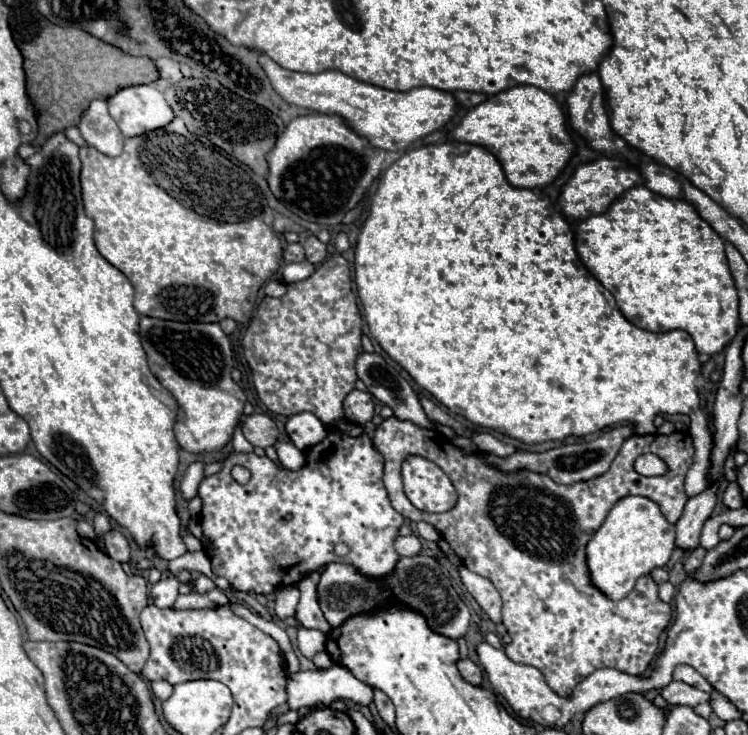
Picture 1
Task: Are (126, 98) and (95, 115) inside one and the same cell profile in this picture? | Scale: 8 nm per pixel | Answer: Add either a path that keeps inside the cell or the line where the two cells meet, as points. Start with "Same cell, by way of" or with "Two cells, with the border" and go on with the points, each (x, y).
Two cells, with the border (107, 101), (108, 110), (110, 111), (112, 118), (116, 121), (116, 124), (118, 124), (118, 126), (120, 127), (122, 134), (125, 136), (125, 139)

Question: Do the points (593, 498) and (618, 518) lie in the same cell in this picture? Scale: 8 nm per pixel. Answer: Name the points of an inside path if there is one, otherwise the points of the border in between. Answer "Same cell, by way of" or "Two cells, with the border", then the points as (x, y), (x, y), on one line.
Two cells, with the border (588, 545), (592, 536), (602, 526), (606, 516), (618, 500), (626, 498), (626, 496), (643, 496), (644, 498), (650, 498), (654, 502)

